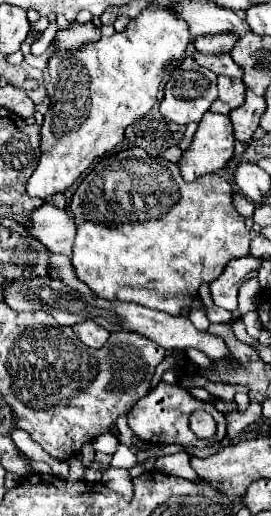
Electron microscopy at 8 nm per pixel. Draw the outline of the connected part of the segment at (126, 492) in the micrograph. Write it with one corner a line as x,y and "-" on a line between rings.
108,467
102,475
102,483
106,487
110,487
112,491
118,491
120,495
124,495
126,499
132,497
132,481
126,469
116,469
116,467

